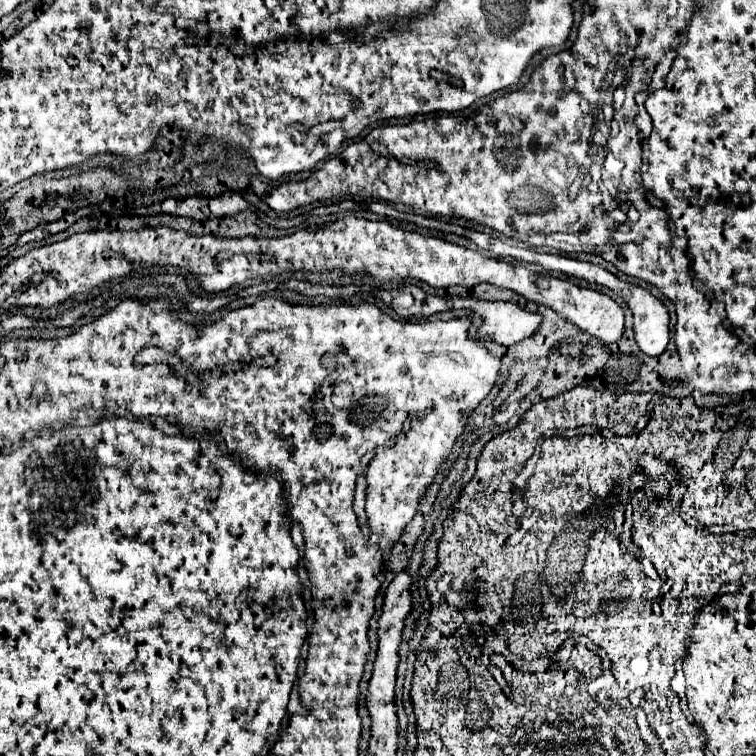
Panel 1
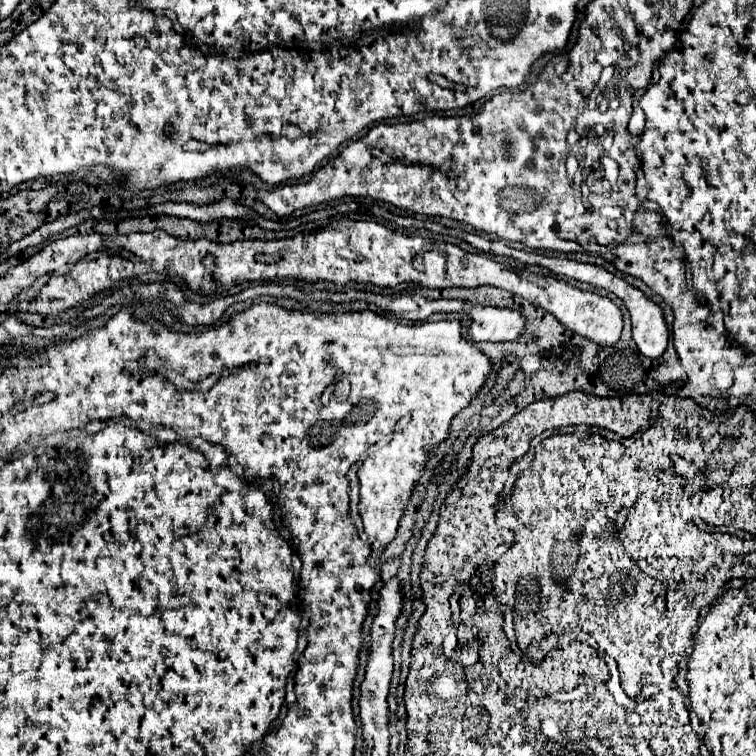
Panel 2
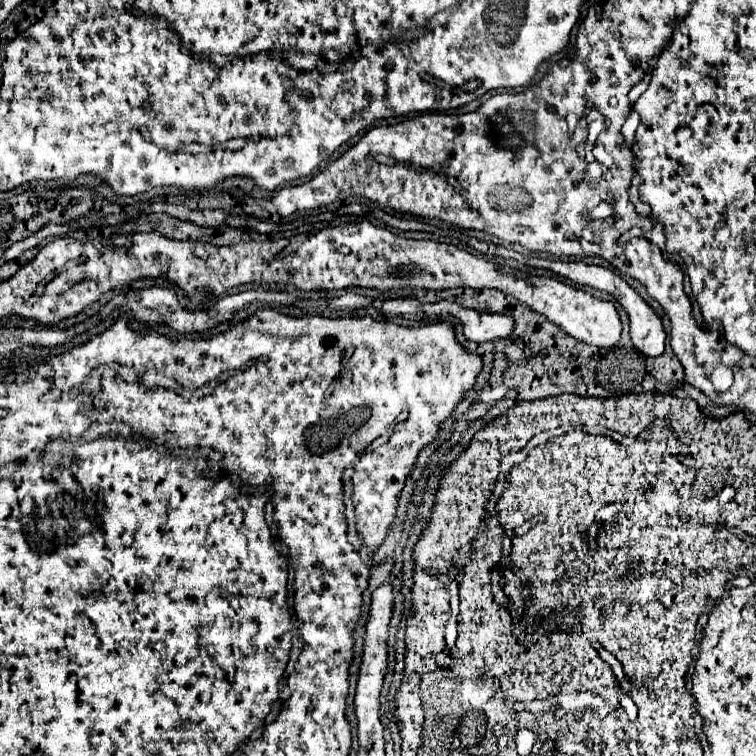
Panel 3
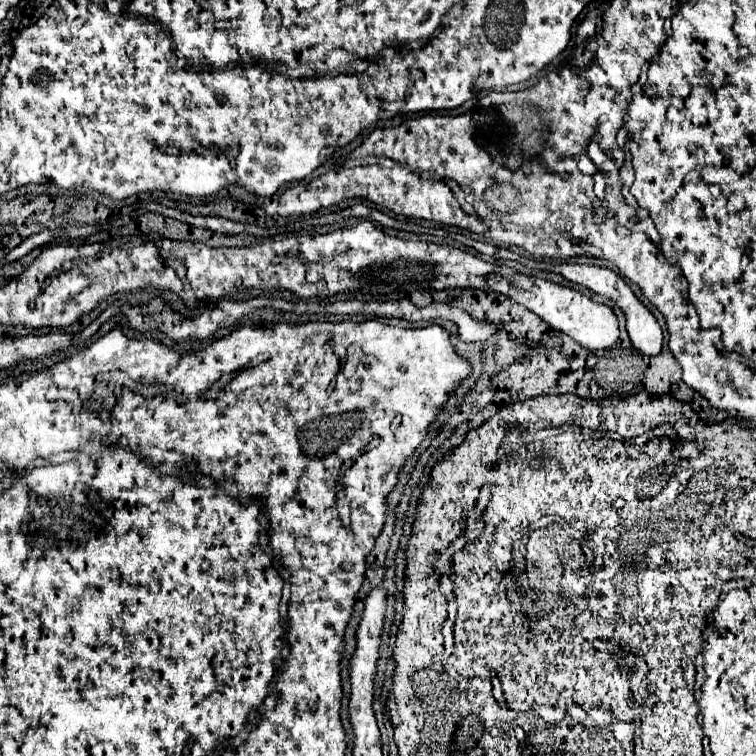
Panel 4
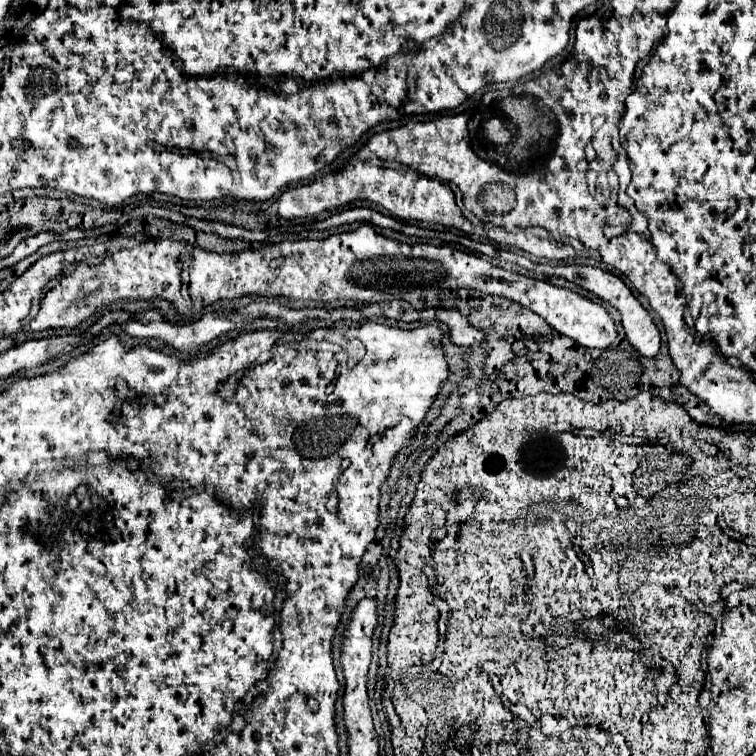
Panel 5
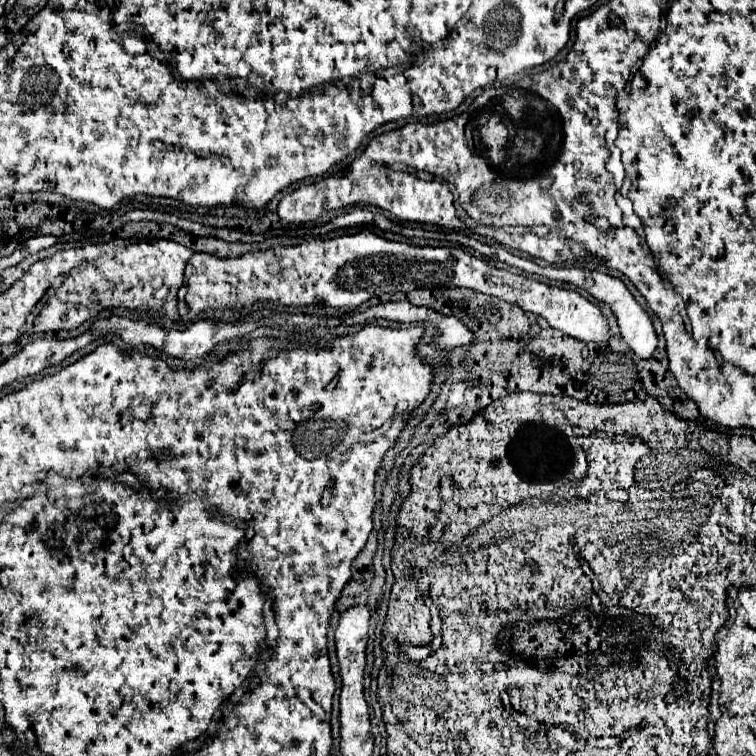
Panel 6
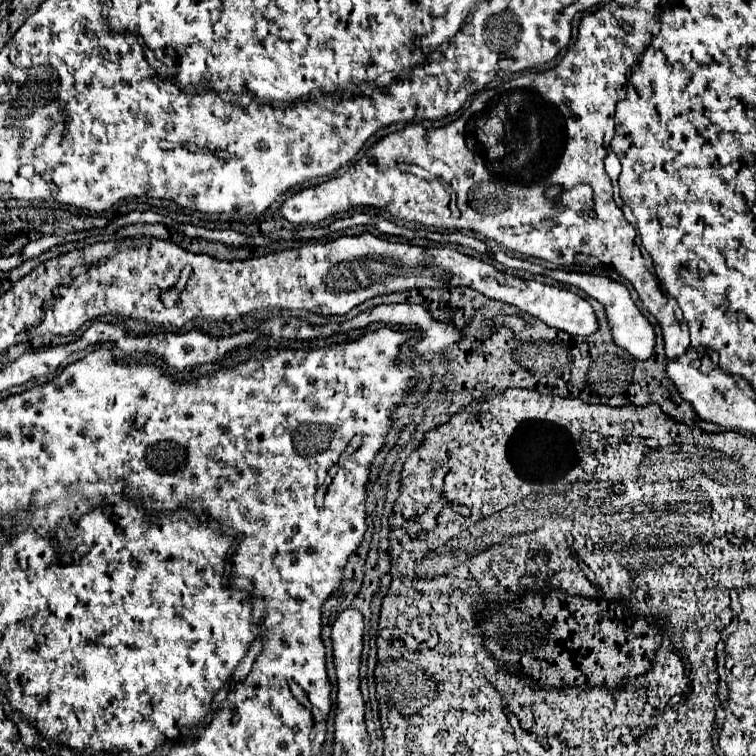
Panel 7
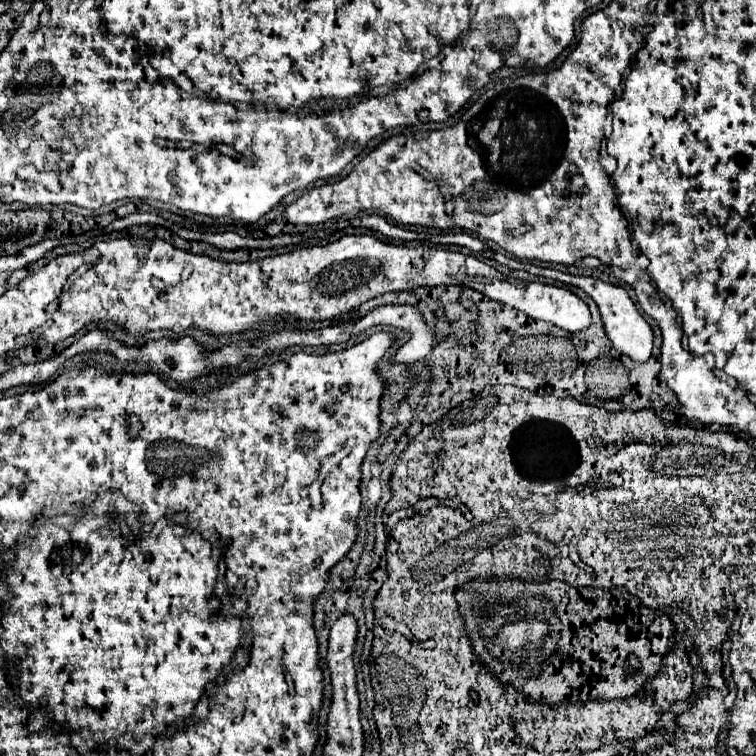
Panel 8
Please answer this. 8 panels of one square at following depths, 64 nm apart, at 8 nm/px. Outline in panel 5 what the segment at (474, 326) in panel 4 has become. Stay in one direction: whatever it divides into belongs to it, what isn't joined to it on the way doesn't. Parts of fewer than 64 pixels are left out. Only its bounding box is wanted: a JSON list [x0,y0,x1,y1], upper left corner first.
[440,310,482,346]

